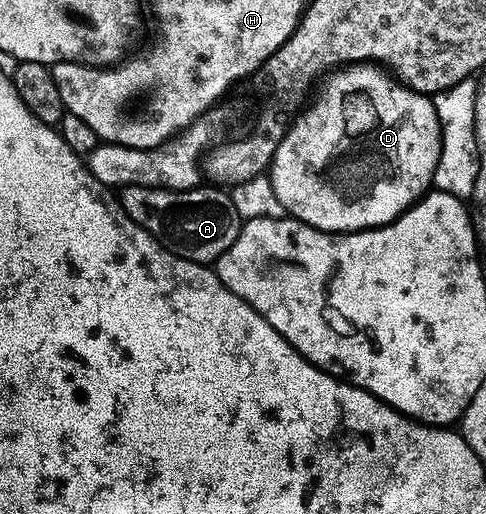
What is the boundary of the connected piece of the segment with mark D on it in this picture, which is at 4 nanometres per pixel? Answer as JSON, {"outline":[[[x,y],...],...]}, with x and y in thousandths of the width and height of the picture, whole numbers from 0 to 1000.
{"outline":[[[730,125],[691,144],[698,146],[671,167],[669,177],[660,183],[660,193],[644,208],[638,210],[636,206],[621,212],[609,232],[613,237],[607,239],[609,235],[605,235],[593,247],[562,304],[560,321],[549,331],[549,342],[558,350],[566,377],[574,381],[574,393],[582,397],[593,422],[611,424],[619,432],[630,432],[634,440],[669,447],[677,455],[714,455],[728,447],[763,447],[792,440],[798,432],[811,432],[829,411],[840,409],[856,387],[868,383],[893,360],[891,335],[905,305],[907,253],[885,185],[864,183],[844,175],[840,167],[827,167],[815,152],[792,142],[786,134]]]}

